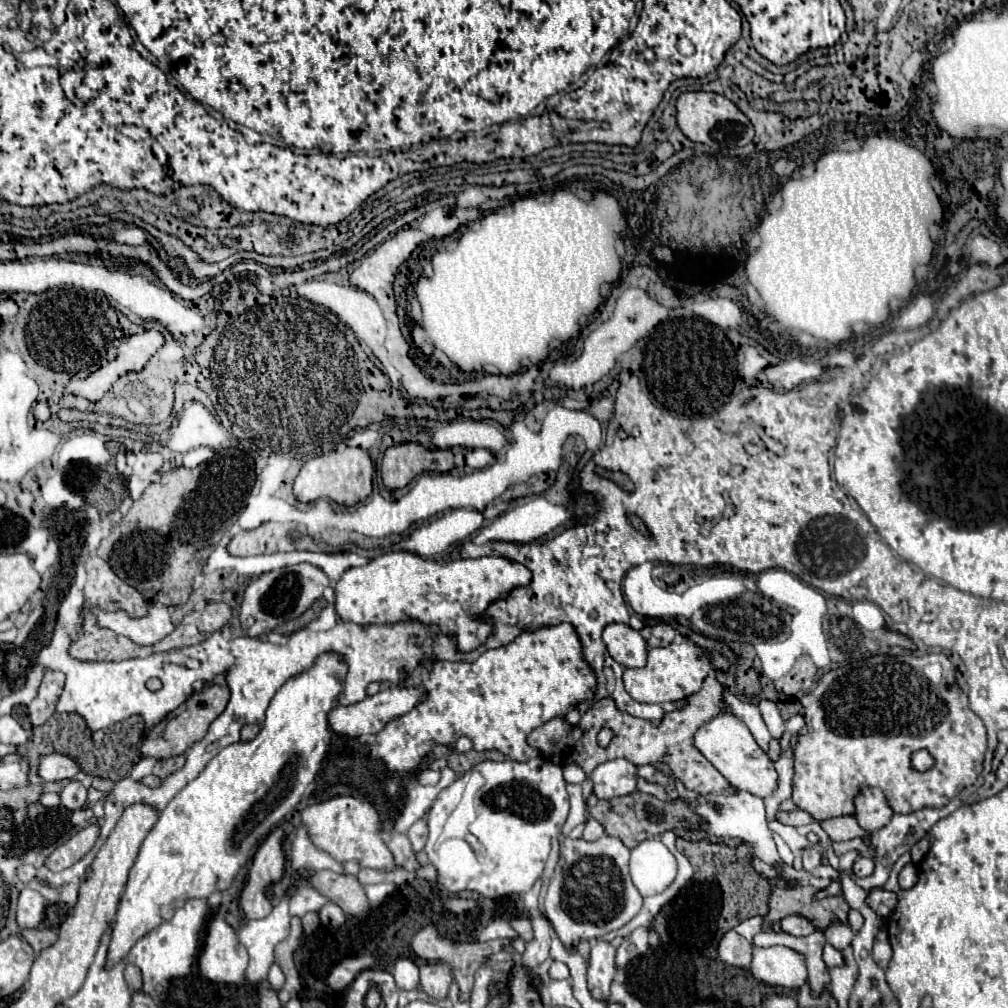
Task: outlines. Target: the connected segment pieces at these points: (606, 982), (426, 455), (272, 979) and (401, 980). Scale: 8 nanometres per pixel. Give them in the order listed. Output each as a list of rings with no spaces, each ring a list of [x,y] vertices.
[[[598,940],[592,944],[590,960],[588,960],[588,988],[594,998],[608,1000],[610,982],[614,980],[616,966],[616,948],[610,942]]]
[[[400,444],[386,450],[382,460],[382,482],[386,490],[404,488],[422,472],[450,472],[454,454],[450,450],[424,450],[420,444]]]
[[[276,962],[272,964],[272,968],[270,968],[270,972],[268,972],[268,984],[270,984],[274,990],[280,990],[282,984],[284,984],[284,974],[282,974],[282,970],[280,970],[280,966],[278,966]]]
[[[398,958],[394,962],[394,968],[392,968],[392,974],[394,974],[394,980],[396,980],[396,986],[400,990],[414,990],[420,986],[420,976],[418,976],[418,966],[408,960],[408,958]]]

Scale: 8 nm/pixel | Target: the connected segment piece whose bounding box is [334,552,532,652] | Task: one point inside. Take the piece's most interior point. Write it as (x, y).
(395, 585)

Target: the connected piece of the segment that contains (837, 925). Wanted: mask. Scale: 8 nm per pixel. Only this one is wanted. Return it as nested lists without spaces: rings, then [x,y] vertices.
[[[834,920],[826,930],[822,930],[822,934],[824,934],[826,942],[832,944],[834,948],[838,948],[838,950],[846,948],[854,938],[854,932],[840,920]]]

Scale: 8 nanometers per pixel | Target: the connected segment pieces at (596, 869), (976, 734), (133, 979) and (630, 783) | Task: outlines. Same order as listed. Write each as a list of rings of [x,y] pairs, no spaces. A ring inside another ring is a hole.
[[[602,836],[596,842],[570,840],[570,838],[560,840],[560,860],[558,860],[554,876],[552,876],[550,884],[548,884],[544,910],[546,910],[546,918],[552,922],[560,942],[566,948],[576,948],[576,944],[580,940],[602,938],[608,932],[618,930],[624,924],[628,924],[640,912],[642,896],[640,896],[640,892],[636,890],[636,886],[630,880],[628,866],[626,866],[628,856],[630,856],[630,850],[624,846],[624,842],[620,838],[612,838],[612,836]]]
[[[912,654],[872,656],[864,662],[830,670],[818,680],[810,694],[800,698],[800,704],[806,708],[806,726],[810,734],[806,738],[798,738],[793,747],[792,800],[818,822],[854,814],[854,796],[864,786],[880,788],[888,806],[896,814],[910,814],[922,808],[942,808],[964,788],[972,786],[982,772],[986,728],[970,708],[964,708],[960,688],[954,680],[954,668],[944,654],[930,654],[924,658],[914,658]],[[930,662],[940,668],[940,680],[936,684],[930,684],[928,678],[922,676],[922,668]],[[920,748],[926,748],[936,760],[928,772],[916,772],[910,766],[910,756]]]
[[[126,968],[126,980],[132,986],[132,990],[140,990],[142,988],[142,974],[140,968]]]
[[[620,758],[620,760],[608,760],[600,764],[592,774],[594,782],[594,794],[598,798],[616,798],[624,794],[632,794],[636,788],[636,778],[638,778],[638,768]]]

